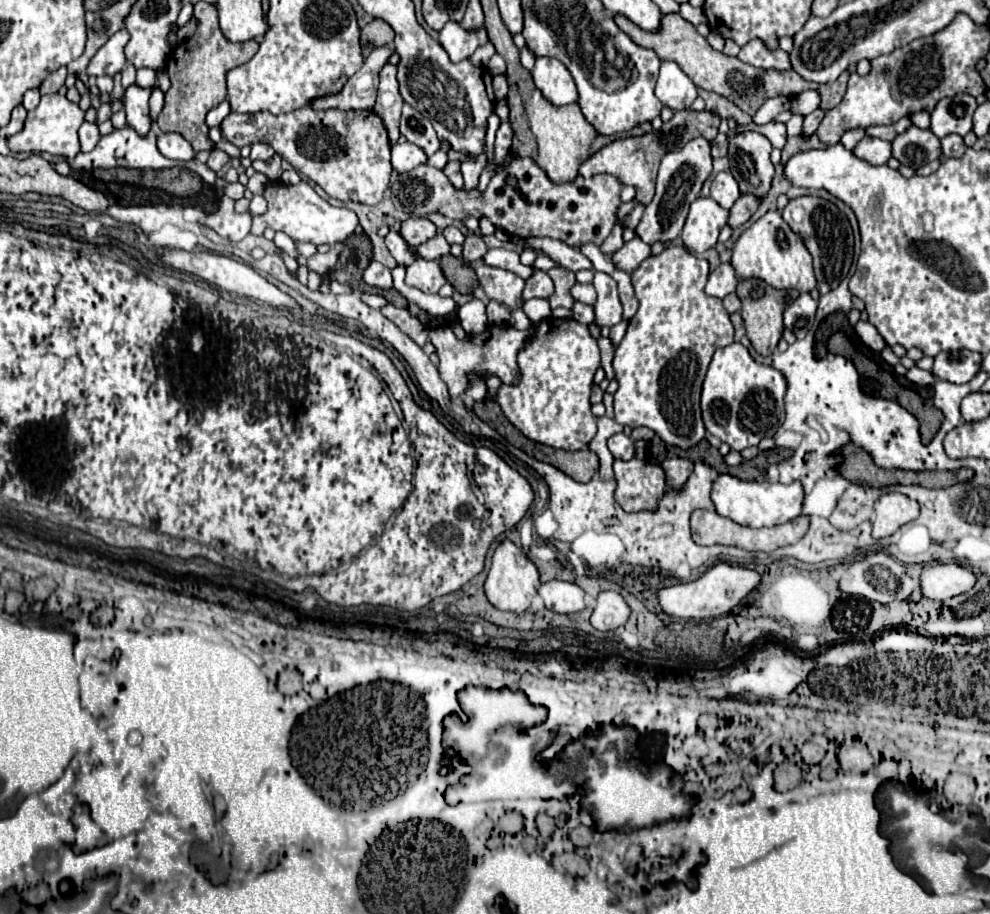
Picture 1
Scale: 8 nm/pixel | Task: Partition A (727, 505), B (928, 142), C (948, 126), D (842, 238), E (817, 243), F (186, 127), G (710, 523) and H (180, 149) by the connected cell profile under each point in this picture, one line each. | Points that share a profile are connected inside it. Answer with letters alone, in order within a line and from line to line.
A
B
C
D E
F
G
H

